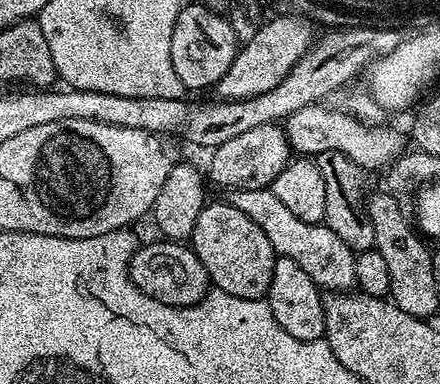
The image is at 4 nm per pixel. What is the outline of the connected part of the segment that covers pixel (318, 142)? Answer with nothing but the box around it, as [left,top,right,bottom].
[283,103,407,170]

